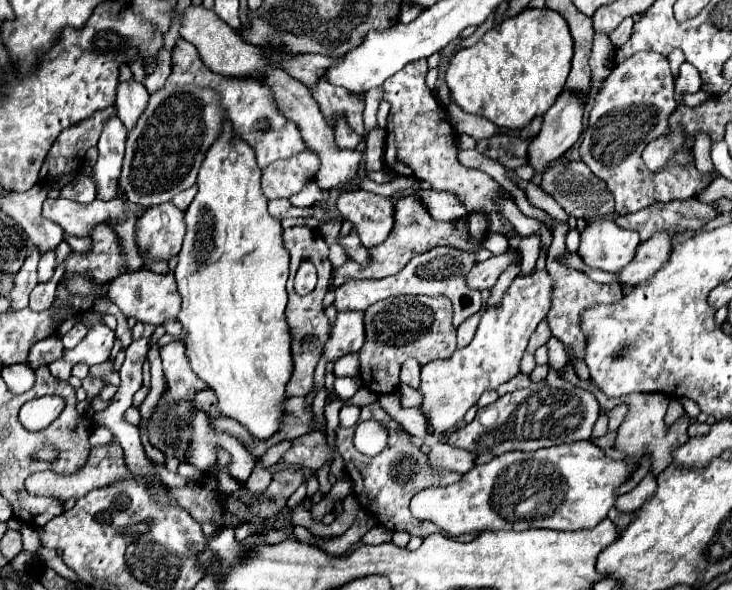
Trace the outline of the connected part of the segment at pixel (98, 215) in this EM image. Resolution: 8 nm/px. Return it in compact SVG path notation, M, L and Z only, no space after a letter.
M117 197L111 201L99 201L95 199L89 205L81 205L71 199L47 199L43 203L43 215L63 227L67 235L73 237L89 237L93 227L97 225L121 225L125 223L127 211L133 213L135 219L139 219L149 207L137 207L135 203L129 203L129 199Z

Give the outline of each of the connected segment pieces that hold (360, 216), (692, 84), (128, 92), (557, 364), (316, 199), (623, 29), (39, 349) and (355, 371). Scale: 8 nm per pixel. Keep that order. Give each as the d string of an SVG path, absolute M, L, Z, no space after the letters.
M345 189L339 193L337 211L351 221L361 243L371 249L387 239L393 229L393 199L365 189Z
M683 63L679 69L679 79L675 81L675 101L681 105L681 93L697 93L701 89L699 71L691 63Z
M131 81L119 83L117 87L117 117L131 131L137 125L137 119L143 115L145 105L149 103L149 93L145 85Z
M549 337L545 347L549 349L549 365L553 365L557 371L561 371L563 365L569 361L567 353L563 349L563 343L559 339L555 339L555 337Z
M311 181L311 183L307 183L297 195L293 195L289 201L291 201L293 205L297 205L297 207L309 207L309 205L317 205L317 203L327 201L327 197L329 197L329 195L325 195L325 193L317 187L317 183Z
M629 17L629 19L623 19L623 23L609 35L609 39L611 39L611 43L613 43L613 49L623 47L623 45L629 41L631 31L633 31L633 19L631 19L631 17Z
M49 337L43 341L37 341L31 351L29 351L29 359L27 363L31 367L41 367L41 365L49 365L57 359L63 357L63 343L59 337Z
M349 353L343 355L341 359L337 359L333 373L337 377L357 377L359 375L359 353Z

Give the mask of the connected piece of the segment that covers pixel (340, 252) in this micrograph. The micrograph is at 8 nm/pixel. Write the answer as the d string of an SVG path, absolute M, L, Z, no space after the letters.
M337 243L331 245L331 251L329 251L329 261L333 263L333 267L341 267L341 263L347 263L349 257L345 255L345 249L339 247Z

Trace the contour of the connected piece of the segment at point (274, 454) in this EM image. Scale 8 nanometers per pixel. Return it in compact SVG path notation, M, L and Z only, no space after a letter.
M285 439L285 441L281 441L281 443L277 443L277 445L273 445L265 455L263 455L263 459L261 459L261 463L267 463L267 467L271 467L271 465L275 465L279 459L281 459L281 455L287 451L291 447L291 441L289 439Z

